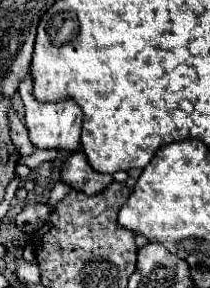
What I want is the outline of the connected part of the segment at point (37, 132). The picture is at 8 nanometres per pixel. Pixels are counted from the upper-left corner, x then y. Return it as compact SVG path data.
M30 71L26 73L26 77L20 81L18 85L18 93L22 97L24 109L26 109L26 127L28 127L28 135L30 141L40 147L40 149L78 149L80 147L80 131L82 131L82 113L80 107L74 101L58 101L58 103L44 103L44 101L36 101L32 97L32 75Z

